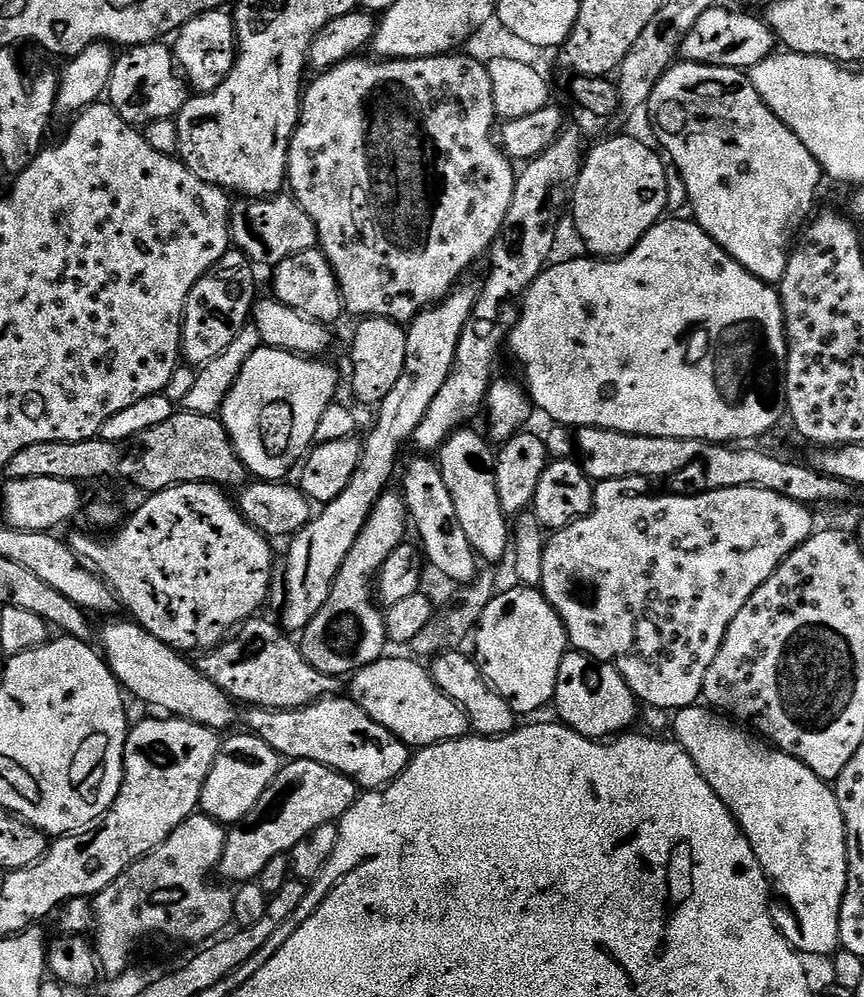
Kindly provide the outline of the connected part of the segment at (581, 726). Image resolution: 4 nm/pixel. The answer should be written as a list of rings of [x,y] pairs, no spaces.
[[[569,650],[558,666],[554,709],[561,721],[578,734],[603,741],[627,733],[636,720],[638,701],[615,664],[601,664],[584,652]]]

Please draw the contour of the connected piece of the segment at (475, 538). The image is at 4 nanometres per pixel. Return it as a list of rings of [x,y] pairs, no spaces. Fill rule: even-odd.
[[[457,430],[440,445],[438,465],[446,487],[454,500],[458,520],[466,530],[470,546],[477,557],[484,560],[500,560],[510,552],[510,520],[500,506],[496,474],[494,471],[494,448],[483,435]]]

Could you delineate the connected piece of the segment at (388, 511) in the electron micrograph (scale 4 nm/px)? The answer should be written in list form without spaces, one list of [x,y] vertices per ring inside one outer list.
[[[392,490],[385,491],[370,510],[362,530],[356,535],[354,546],[350,546],[350,554],[346,554],[346,562],[342,562],[332,582],[326,606],[314,614],[299,637],[301,654],[310,666],[322,670],[322,674],[348,678],[385,655],[388,631],[384,626],[384,612],[373,603],[374,581],[386,558],[394,554],[399,544],[405,543],[404,531],[409,528],[410,517],[403,496],[392,493]]]

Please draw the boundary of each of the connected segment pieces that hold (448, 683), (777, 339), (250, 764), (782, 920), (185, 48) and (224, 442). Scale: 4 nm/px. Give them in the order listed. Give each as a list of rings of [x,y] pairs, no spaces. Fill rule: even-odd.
[[[464,650],[444,652],[431,661],[432,680],[468,715],[471,731],[478,736],[505,736],[518,724],[518,713],[486,682],[475,659]]]
[[[682,218],[661,219],[660,223],[647,232],[639,242],[625,256],[617,256],[615,258],[587,258],[588,260],[564,260],[561,264],[553,263],[545,268],[544,272],[534,283],[528,288],[522,297],[524,305],[520,308],[520,317],[515,317],[514,323],[511,325],[510,331],[506,337],[506,348],[512,351],[512,356],[518,363],[524,367],[524,380],[529,400],[537,409],[540,408],[546,415],[552,419],[557,425],[565,425],[569,429],[579,430],[582,428],[605,428],[608,431],[618,431],[626,435],[642,435],[653,436],[654,438],[672,438],[672,439],[696,439],[707,442],[732,442],[730,440],[752,440],[755,436],[764,436],[773,431],[778,418],[786,411],[786,401],[784,399],[784,370],[788,367],[788,339],[784,333],[784,311],[780,305],[780,293],[773,285],[759,280],[754,274],[750,274],[740,265],[734,258],[730,258],[730,254],[726,254],[726,250],[722,250],[718,245],[709,238],[705,232],[700,229],[700,225],[691,219],[678,220]]]
[[[247,735],[232,736],[229,740],[227,737],[223,741],[222,751],[214,766],[210,766],[210,774],[206,774],[206,782],[202,786],[199,811],[225,826],[235,826],[248,817],[282,767],[282,757],[266,746],[260,736]]]
[[[707,706],[681,708],[675,716],[676,721],[672,724],[676,731],[675,743],[690,754],[710,790],[714,790],[714,794],[718,794],[721,802],[731,810],[762,870],[768,875],[771,891],[775,895],[777,892],[784,903],[784,912],[777,911],[774,916],[781,934],[805,957],[828,956],[837,951],[840,948],[840,907],[848,885],[848,831],[844,829],[842,810],[833,785],[818,778],[814,770],[793,756],[769,746],[727,715]]]
[[[215,8],[198,14],[180,27],[180,31],[175,33],[175,40],[176,63],[193,93],[213,92],[218,86],[222,86],[222,82],[226,82],[236,64],[238,51],[236,22],[231,11]]]
[[[183,410],[173,411],[172,416],[166,418],[166,422],[158,422],[158,426],[131,436],[128,440],[120,440],[117,444],[99,438],[86,442],[34,442],[34,446],[18,450],[18,454],[10,458],[2,472],[8,480],[58,478],[75,484],[85,482],[84,480],[100,480],[105,476],[108,480],[120,479],[128,484],[137,484],[138,487],[145,488],[145,493],[148,494],[161,492],[176,484],[214,484],[239,489],[246,480],[245,466],[238,458],[232,439],[224,428],[223,419]]]

